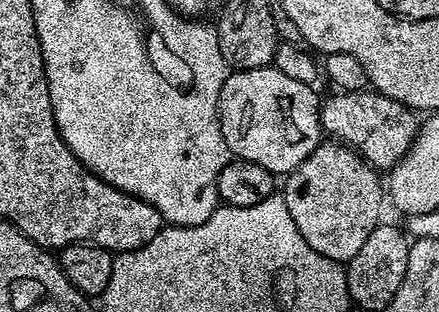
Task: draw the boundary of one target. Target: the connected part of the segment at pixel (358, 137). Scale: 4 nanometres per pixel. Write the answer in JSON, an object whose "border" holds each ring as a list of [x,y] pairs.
{"border":[[[374,89],[331,93],[328,99],[326,96],[321,103],[319,122],[322,130],[331,134],[328,136],[332,140],[347,144],[376,169],[390,169],[399,163],[411,147],[420,125],[416,112],[410,107],[380,95]]]}

